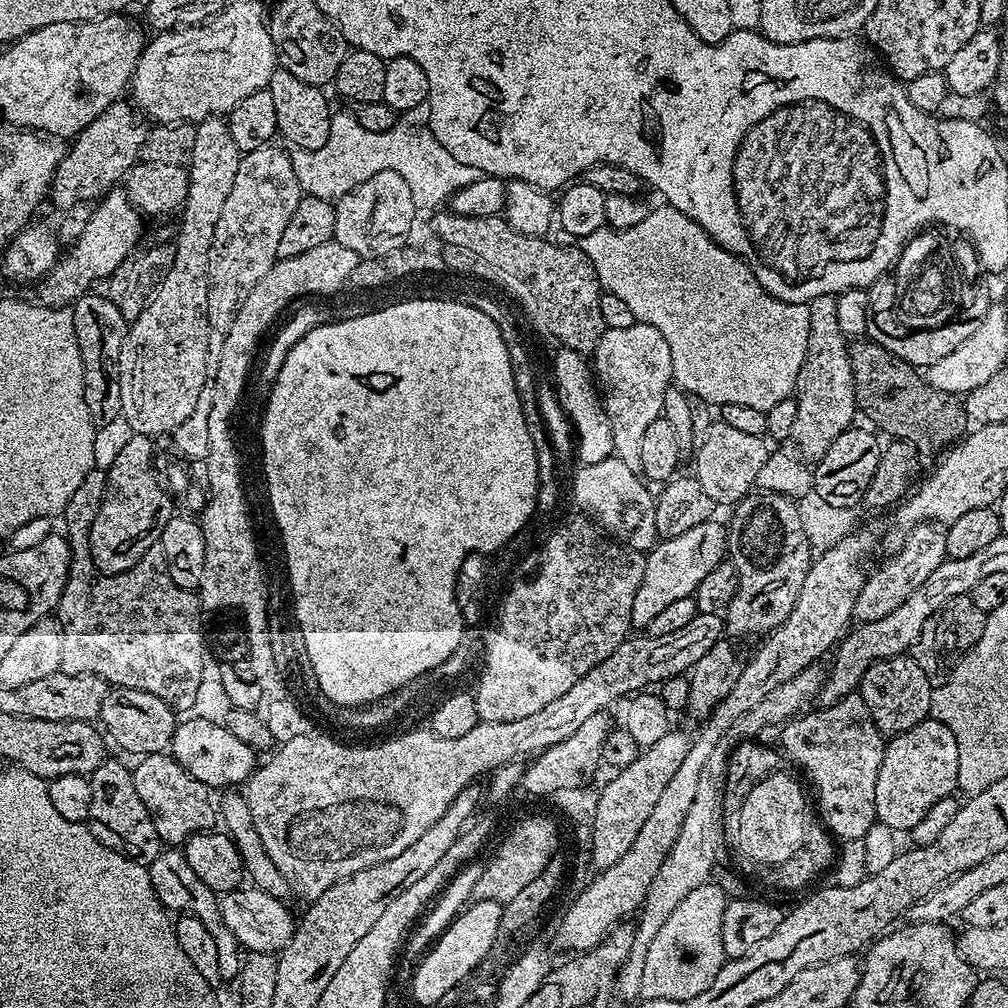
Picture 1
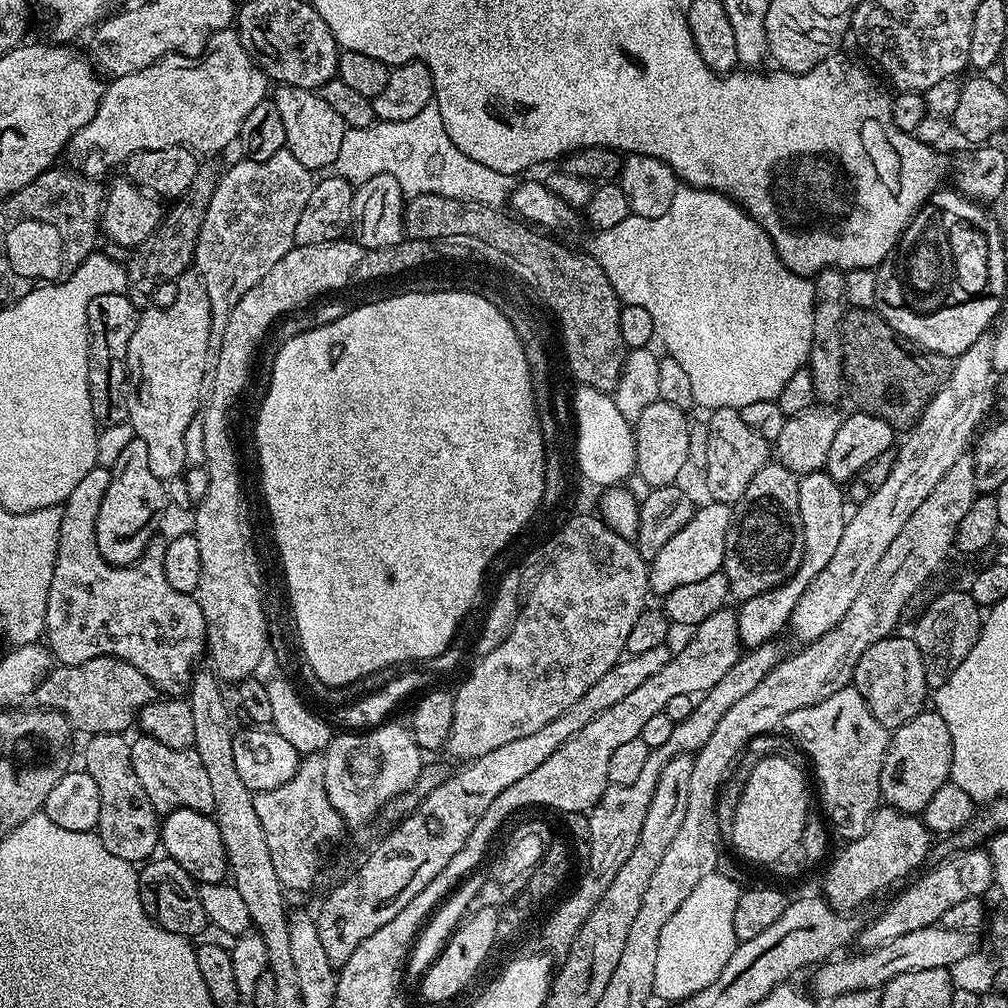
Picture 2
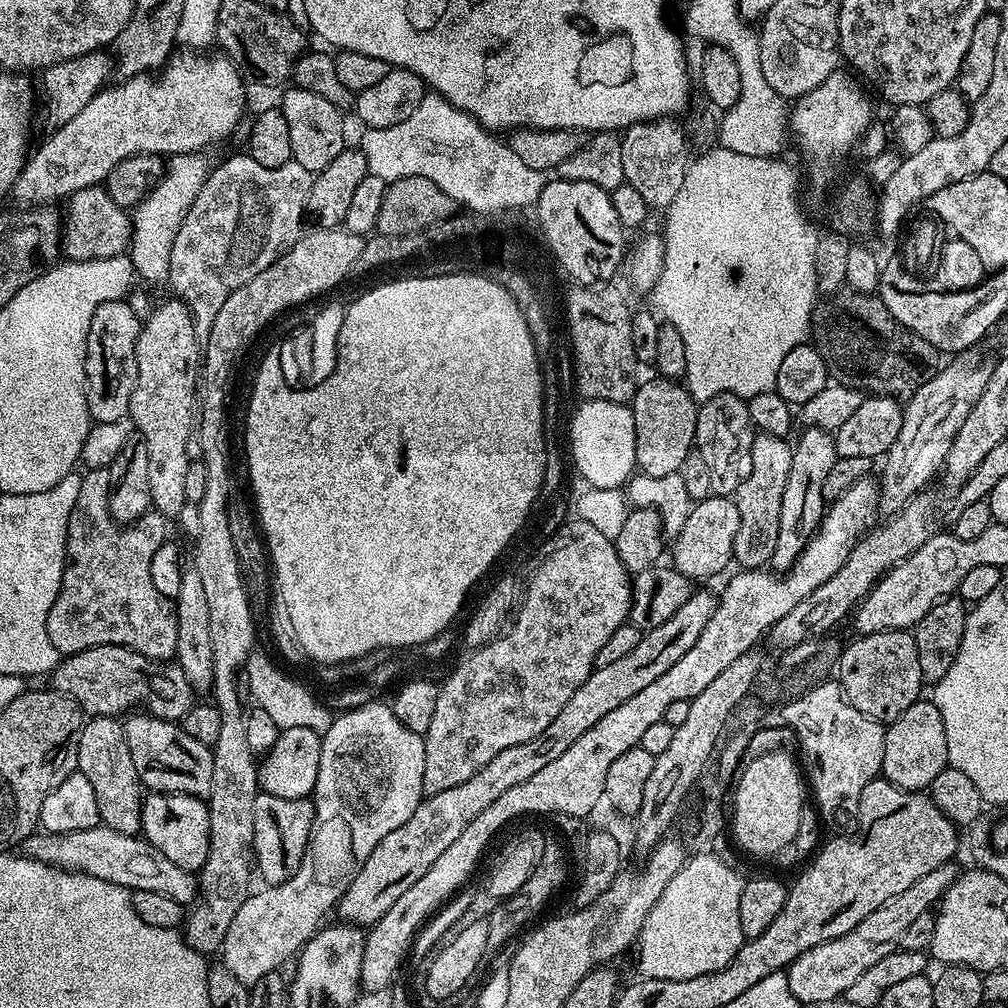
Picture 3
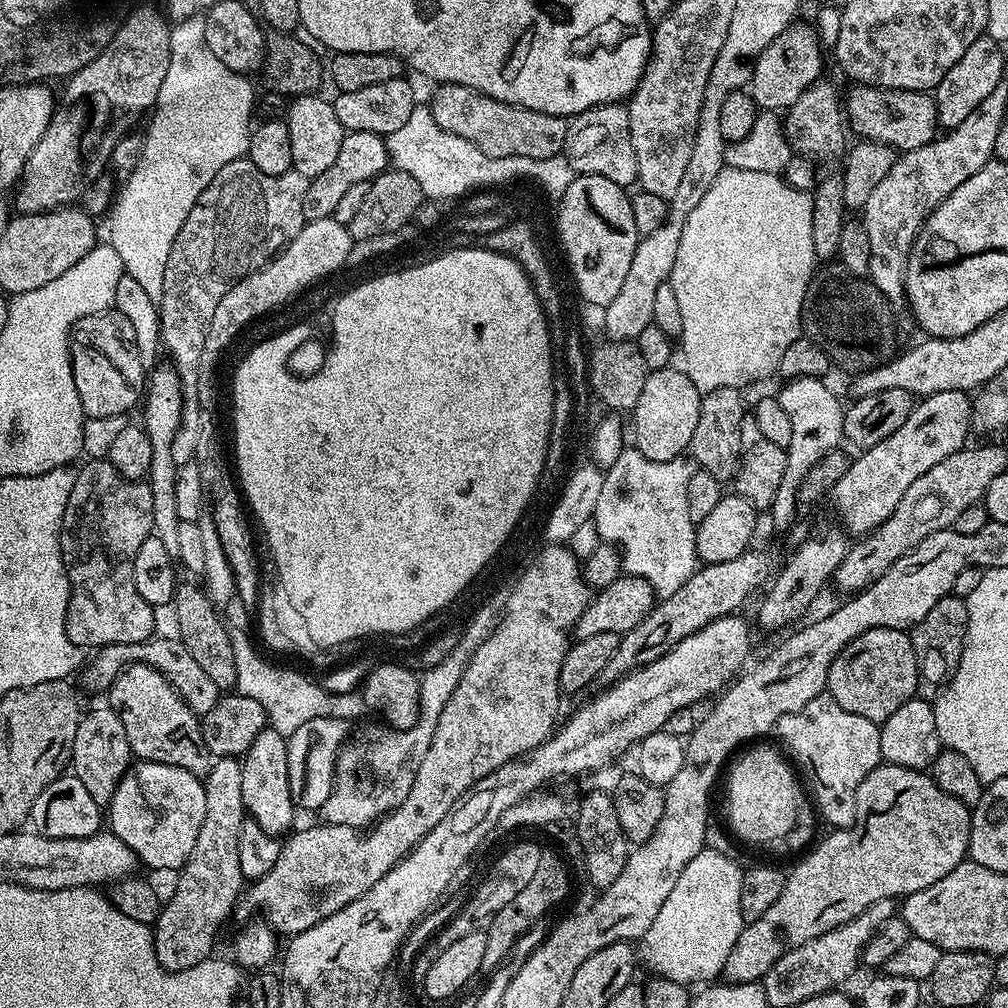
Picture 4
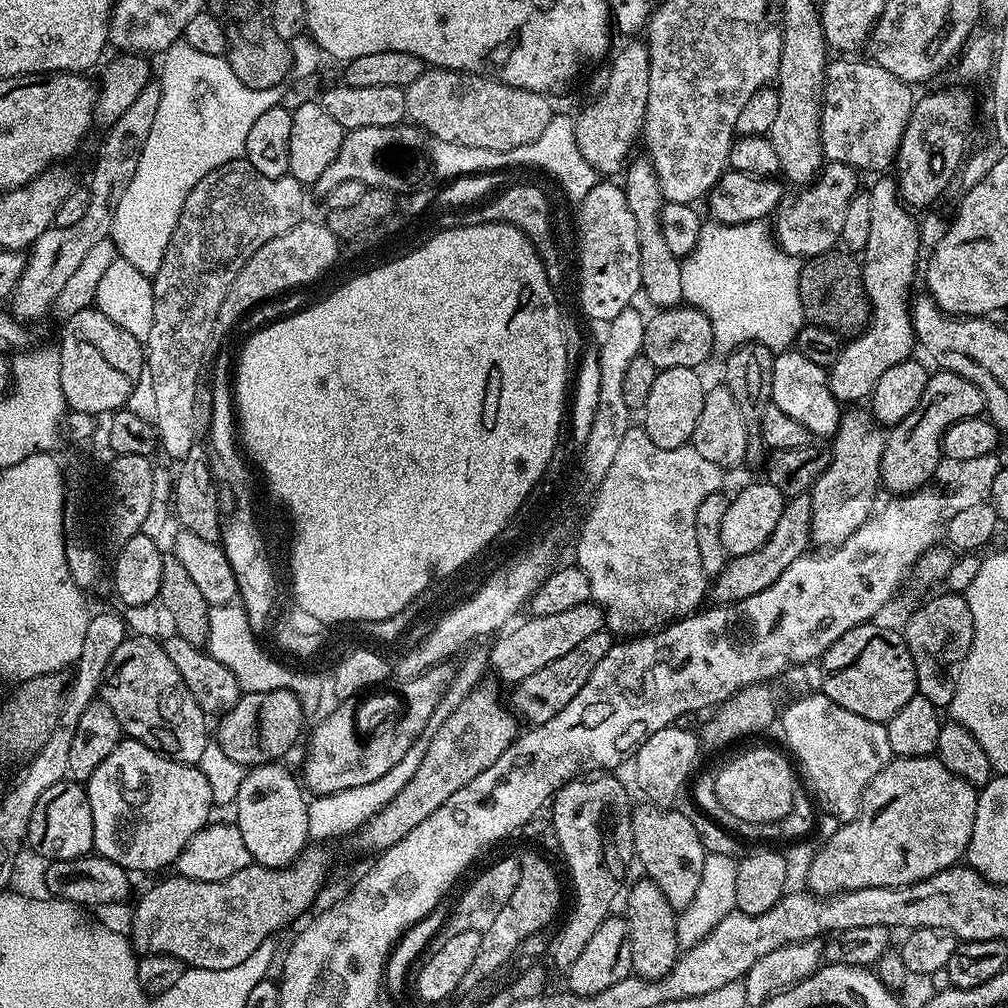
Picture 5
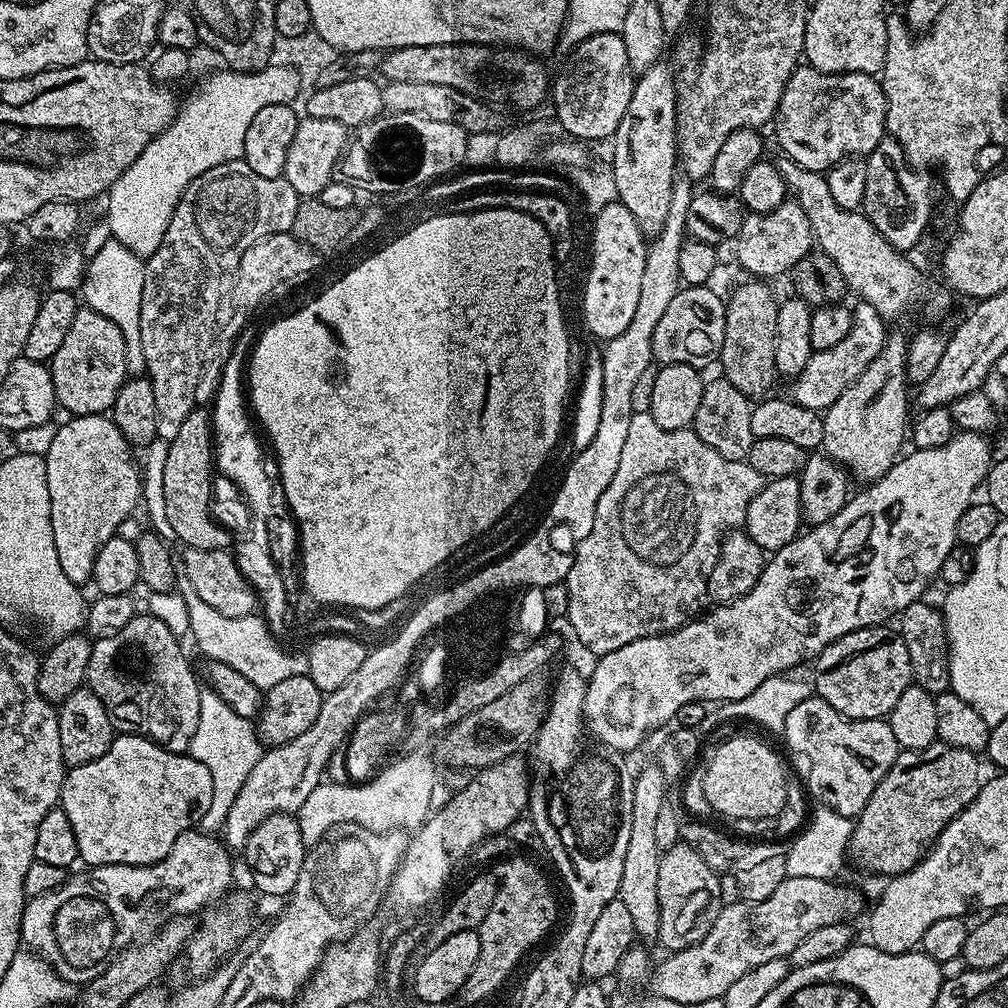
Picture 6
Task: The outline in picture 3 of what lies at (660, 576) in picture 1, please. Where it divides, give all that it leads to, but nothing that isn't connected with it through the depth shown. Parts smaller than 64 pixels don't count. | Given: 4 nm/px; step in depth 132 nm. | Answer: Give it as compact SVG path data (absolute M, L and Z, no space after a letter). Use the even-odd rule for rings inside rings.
M709 494L704 500L697 501L688 512L683 530L674 538L671 567L689 576L693 582L718 575L728 560L730 564L733 559L734 535L737 534L740 517L735 499L729 496Z

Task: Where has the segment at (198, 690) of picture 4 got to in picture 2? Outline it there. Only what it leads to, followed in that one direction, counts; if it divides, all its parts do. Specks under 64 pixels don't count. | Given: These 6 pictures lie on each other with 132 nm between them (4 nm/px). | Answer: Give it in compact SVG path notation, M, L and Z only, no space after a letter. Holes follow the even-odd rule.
M99 656L90 658L90 662L81 664L60 664L53 667L48 677L32 691L31 703L37 708L52 708L55 712L61 712L69 724L77 733L88 732L119 732L127 733L128 727L137 723L140 712L150 703L157 699L156 687L130 662L120 660L116 656Z

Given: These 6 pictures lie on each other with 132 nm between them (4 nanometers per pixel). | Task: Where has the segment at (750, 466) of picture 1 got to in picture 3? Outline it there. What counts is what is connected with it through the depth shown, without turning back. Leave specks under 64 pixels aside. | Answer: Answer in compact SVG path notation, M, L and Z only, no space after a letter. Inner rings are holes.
M723 392L714 398L703 401L696 409L695 451L702 454L706 470L710 470L712 492L717 496L731 497L750 474L750 454L754 446L756 429L752 427L747 399L732 392Z

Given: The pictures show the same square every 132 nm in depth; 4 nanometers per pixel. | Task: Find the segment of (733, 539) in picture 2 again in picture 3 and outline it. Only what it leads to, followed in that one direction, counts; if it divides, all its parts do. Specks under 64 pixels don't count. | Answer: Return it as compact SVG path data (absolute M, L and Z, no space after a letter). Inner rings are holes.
M757 432L756 437L754 438L754 446L752 447L752 453L750 454L750 462L752 465L750 466L750 474L746 474L746 478L743 480L738 487L736 487L736 491L734 493L734 499L737 504L738 514L741 517L738 519L738 530L737 534L734 535L734 542L733 542L733 557L735 563L741 569L744 570L760 570L765 567L771 561L772 555L774 554L774 546L778 542L778 526L780 525L780 515L782 514L782 494L786 491L786 478L790 478L790 462L792 461L792 450L793 445L789 443L785 437L782 436L771 436L770 434L766 434L765 432Z

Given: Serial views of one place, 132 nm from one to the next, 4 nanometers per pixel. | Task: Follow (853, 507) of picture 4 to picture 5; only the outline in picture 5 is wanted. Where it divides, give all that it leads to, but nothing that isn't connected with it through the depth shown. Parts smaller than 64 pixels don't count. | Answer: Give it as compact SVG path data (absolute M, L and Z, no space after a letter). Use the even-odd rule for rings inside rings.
M933 371L926 382L926 390L922 390L922 398L918 398L918 406L914 406L914 410L910 410L910 414L906 414L906 418L902 418L902 422L891 425L890 431L887 433L880 463L880 483L883 491L892 492L888 494L907 494L923 489L927 485L924 483L933 479L935 467L941 460L942 441L948 427L954 422L965 420L968 416L981 415L984 411L984 399L978 386L974 386L974 382L953 372Z

